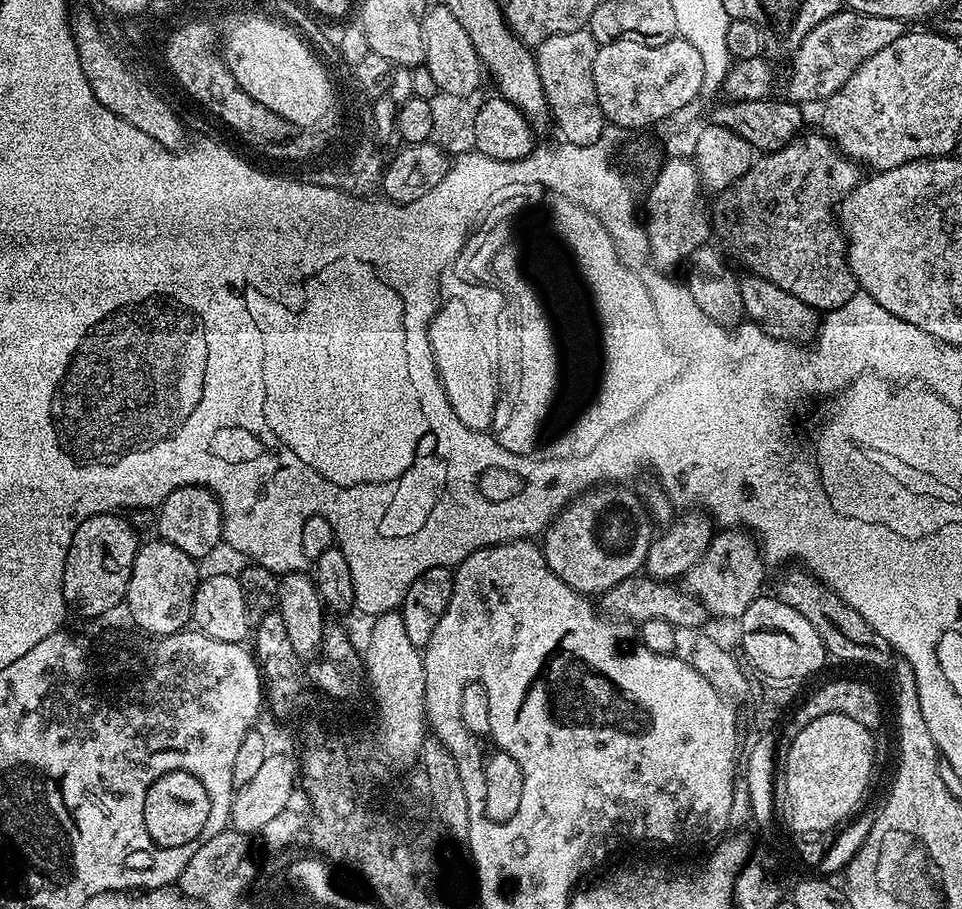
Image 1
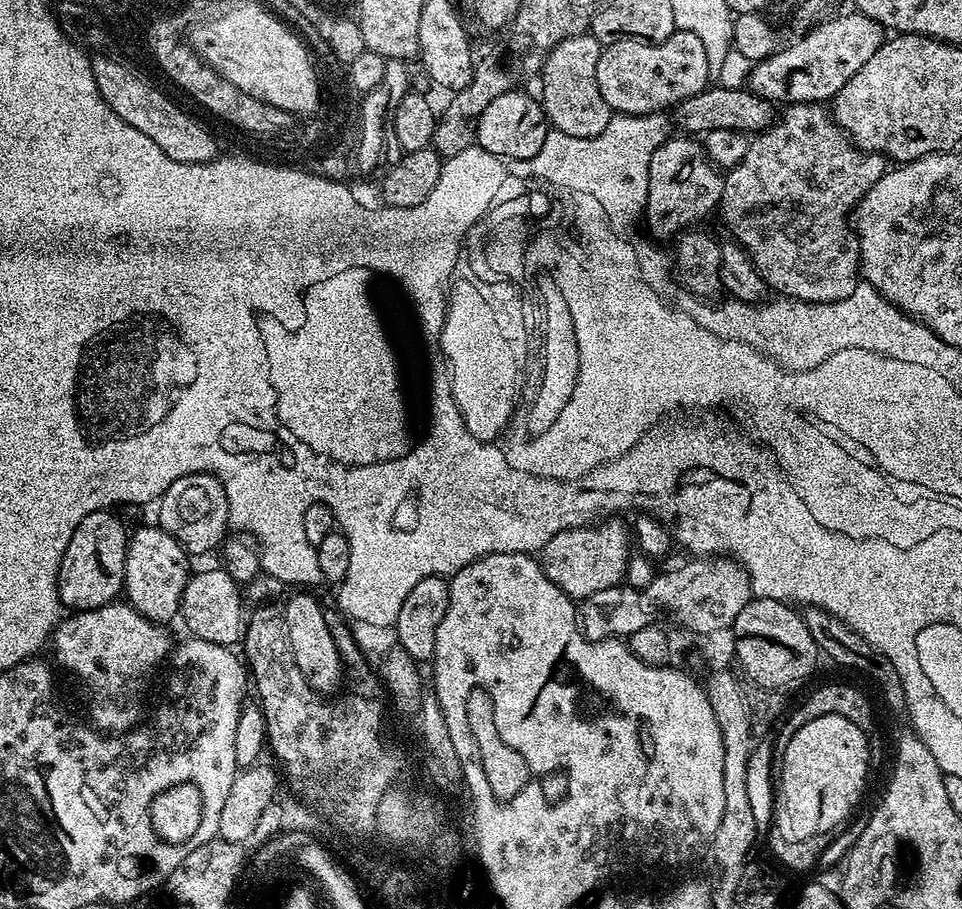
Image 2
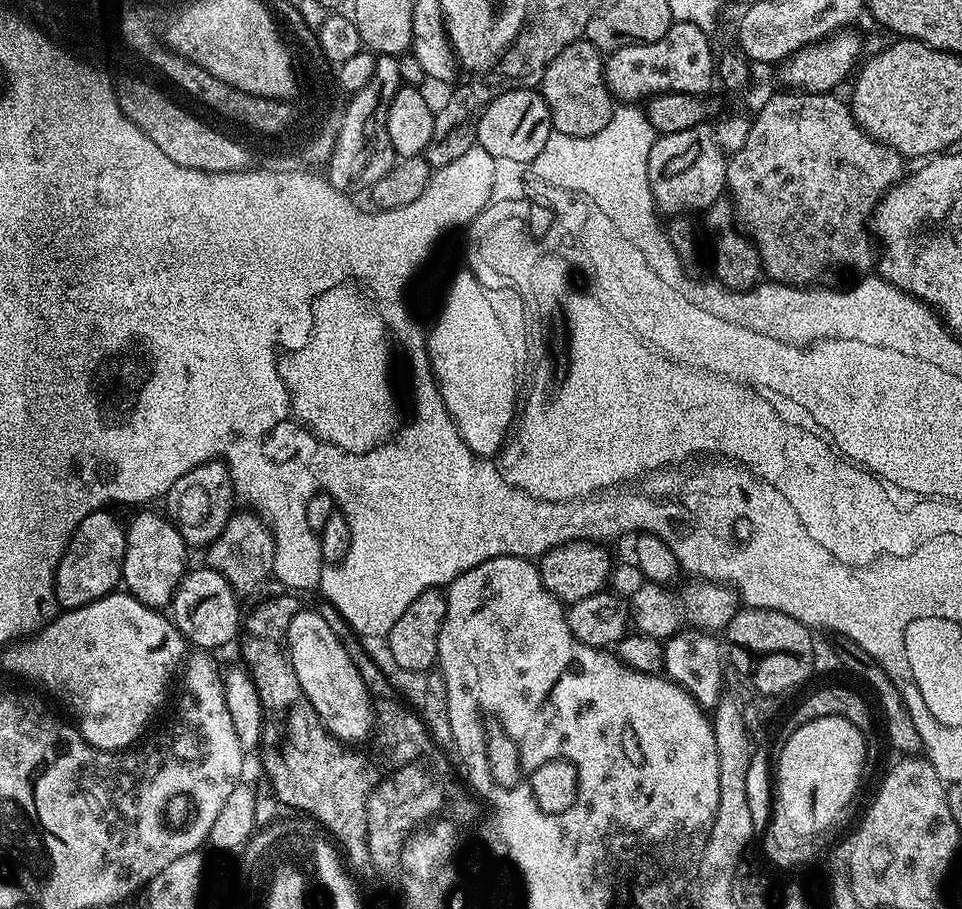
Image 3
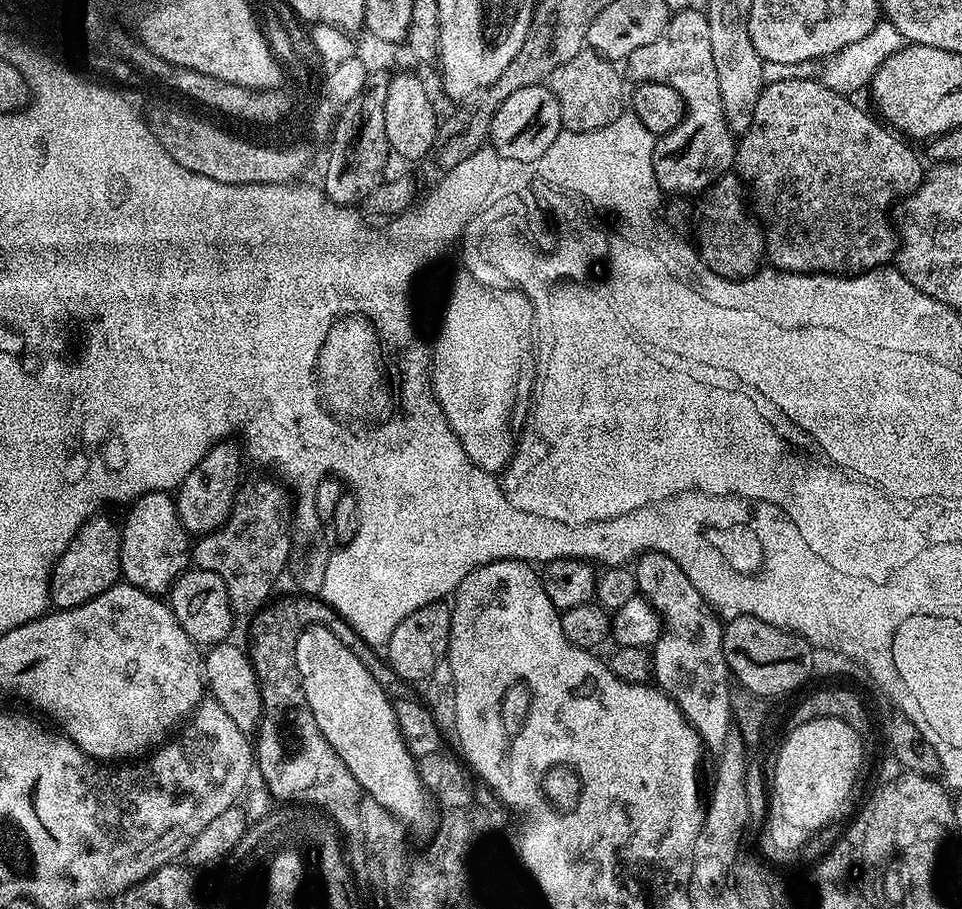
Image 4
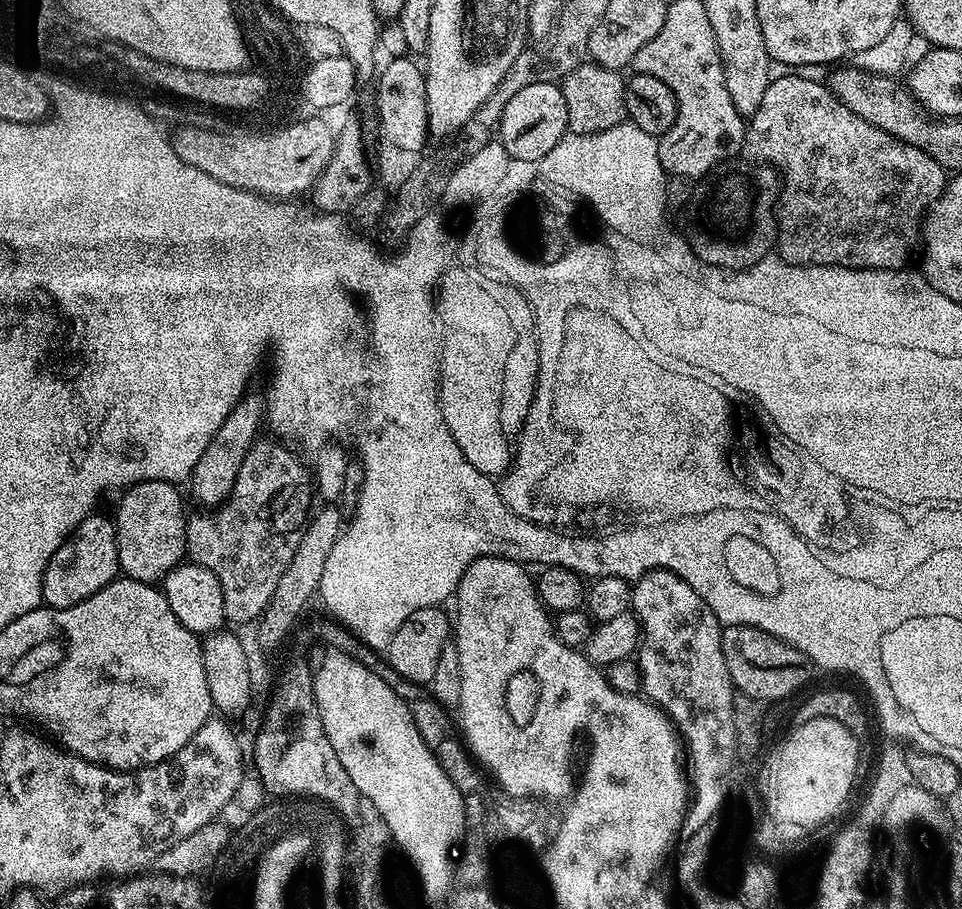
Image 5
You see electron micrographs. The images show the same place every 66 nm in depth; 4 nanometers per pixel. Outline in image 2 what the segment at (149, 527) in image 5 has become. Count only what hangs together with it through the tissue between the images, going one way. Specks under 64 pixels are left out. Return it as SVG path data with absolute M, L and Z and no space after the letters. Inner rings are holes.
M140 528L130 536L126 570L124 571L123 595L127 603L148 620L169 622L177 619L182 596L186 590L186 582L190 575L188 569L190 557L176 537L170 535L165 528Z

